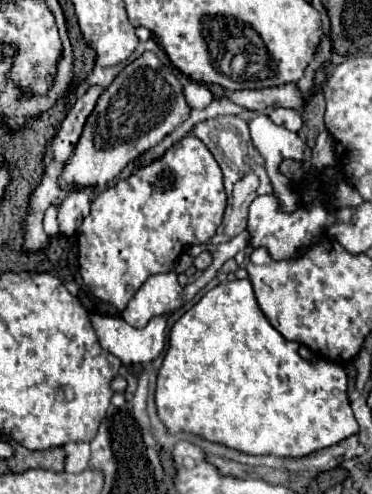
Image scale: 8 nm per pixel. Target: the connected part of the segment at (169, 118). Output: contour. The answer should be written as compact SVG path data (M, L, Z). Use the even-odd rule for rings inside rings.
M154 53L140 55L136 61L126 65L112 85L100 95L94 111L86 119L78 145L58 177L60 189L104 187L114 181L130 161L156 147L188 117L190 105L184 99L182 85L174 71Z

